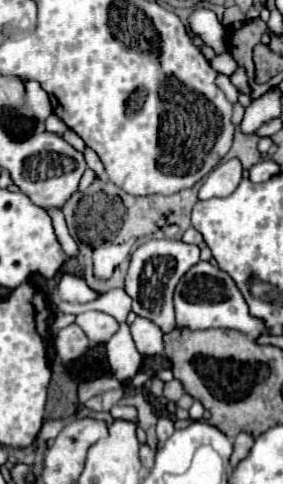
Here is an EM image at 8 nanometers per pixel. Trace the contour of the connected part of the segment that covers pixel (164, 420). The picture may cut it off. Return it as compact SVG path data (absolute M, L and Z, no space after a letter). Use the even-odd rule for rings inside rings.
M162 416L158 420L158 424L156 424L156 436L158 436L160 442L166 442L174 434L174 430L176 430L174 428L174 420L168 418L168 416Z

